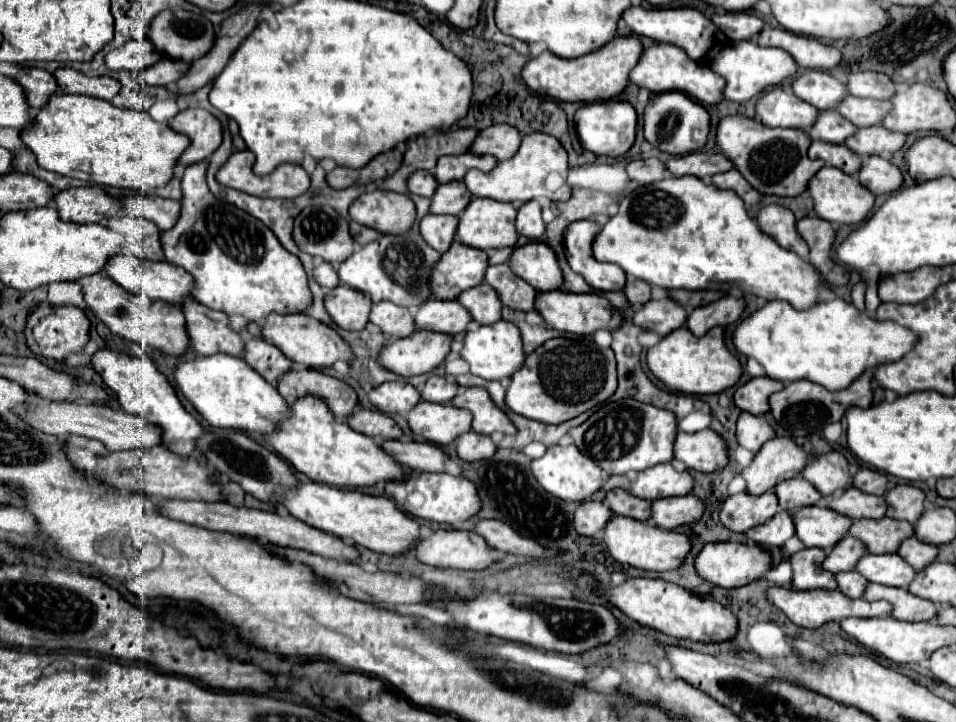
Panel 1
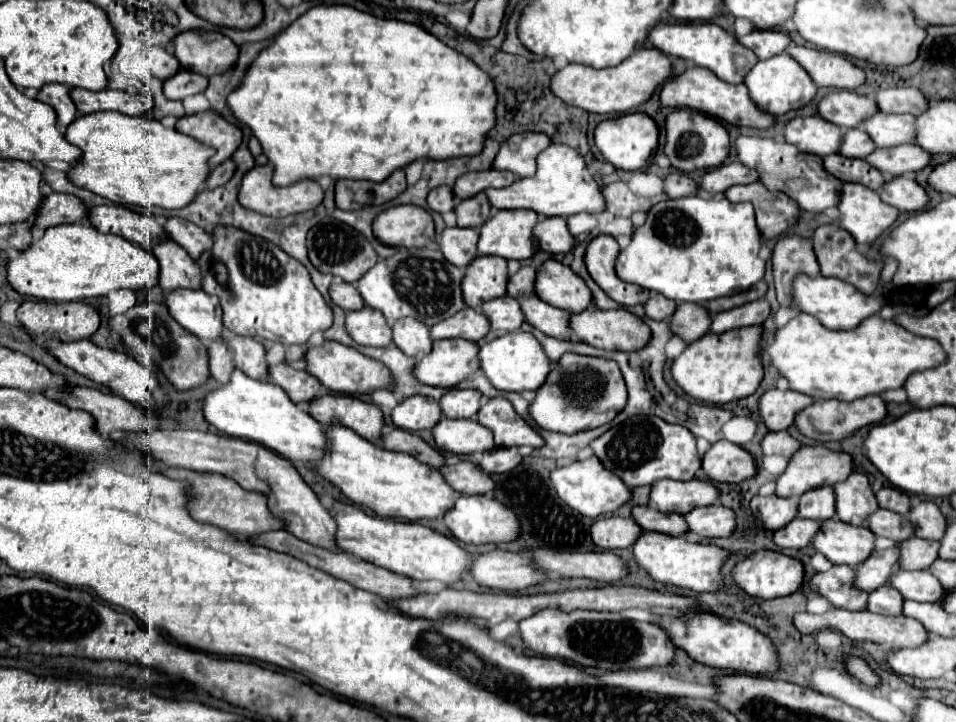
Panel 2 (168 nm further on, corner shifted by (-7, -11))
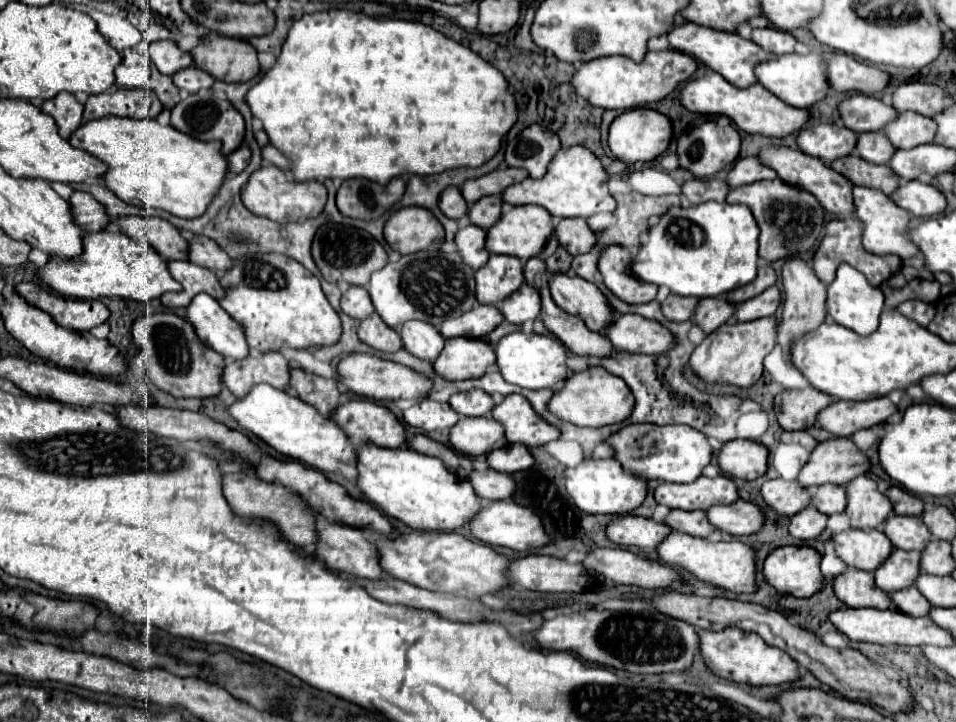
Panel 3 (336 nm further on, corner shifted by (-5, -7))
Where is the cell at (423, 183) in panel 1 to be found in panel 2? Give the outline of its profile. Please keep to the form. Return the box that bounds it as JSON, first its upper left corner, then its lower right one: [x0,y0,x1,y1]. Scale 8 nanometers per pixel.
[428,186,456,212]

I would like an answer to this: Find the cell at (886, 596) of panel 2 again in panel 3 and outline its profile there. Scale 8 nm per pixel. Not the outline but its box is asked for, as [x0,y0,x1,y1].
[888,586,930,616]

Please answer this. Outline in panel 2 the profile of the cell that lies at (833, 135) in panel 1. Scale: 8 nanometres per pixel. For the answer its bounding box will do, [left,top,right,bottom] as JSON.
[840,128,876,158]

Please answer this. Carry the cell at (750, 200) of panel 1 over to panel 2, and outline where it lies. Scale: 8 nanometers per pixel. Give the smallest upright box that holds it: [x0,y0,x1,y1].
[726,182,800,240]

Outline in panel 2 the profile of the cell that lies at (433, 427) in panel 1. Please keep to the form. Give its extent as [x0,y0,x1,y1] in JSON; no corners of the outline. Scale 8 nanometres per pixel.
[432,418,494,454]

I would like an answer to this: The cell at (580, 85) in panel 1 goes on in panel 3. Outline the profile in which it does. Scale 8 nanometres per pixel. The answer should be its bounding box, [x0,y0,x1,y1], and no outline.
[570,50,696,110]

